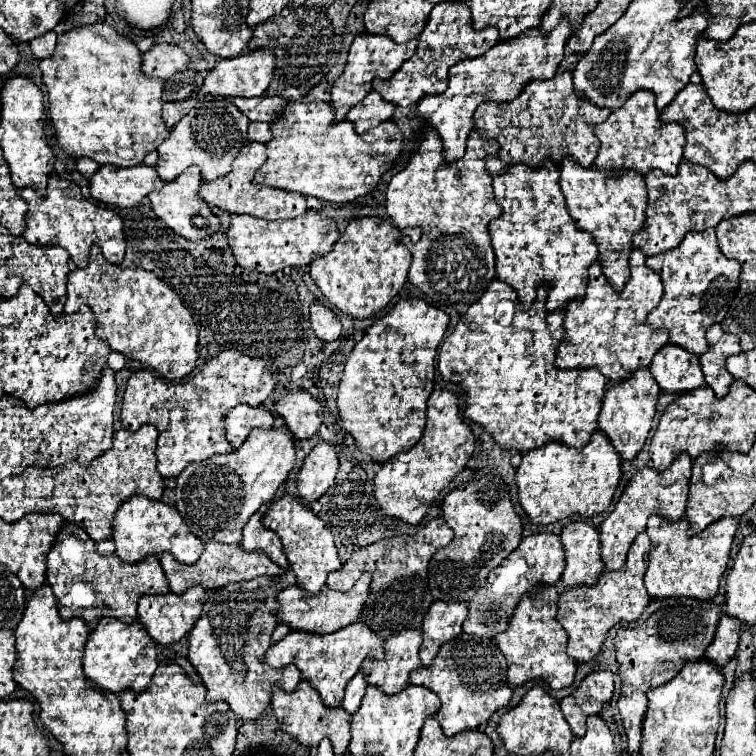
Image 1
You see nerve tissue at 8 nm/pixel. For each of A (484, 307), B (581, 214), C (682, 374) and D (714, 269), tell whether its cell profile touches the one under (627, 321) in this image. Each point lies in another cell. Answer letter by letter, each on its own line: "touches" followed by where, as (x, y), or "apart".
A: touches (574, 368)
B: touches (608, 280)
C: touches (656, 353)
D: touches (658, 302)

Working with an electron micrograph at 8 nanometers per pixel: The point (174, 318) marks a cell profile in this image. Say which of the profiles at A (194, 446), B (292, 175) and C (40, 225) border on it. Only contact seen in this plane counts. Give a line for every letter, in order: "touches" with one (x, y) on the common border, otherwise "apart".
A: touches (162, 376)
B: apart
C: touches (102, 255)

